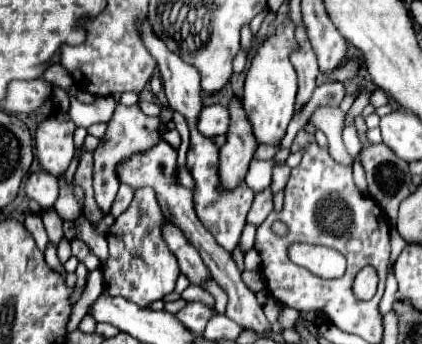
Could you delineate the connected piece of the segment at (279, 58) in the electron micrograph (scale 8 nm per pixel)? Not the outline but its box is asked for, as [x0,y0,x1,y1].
[243,20,297,144]

